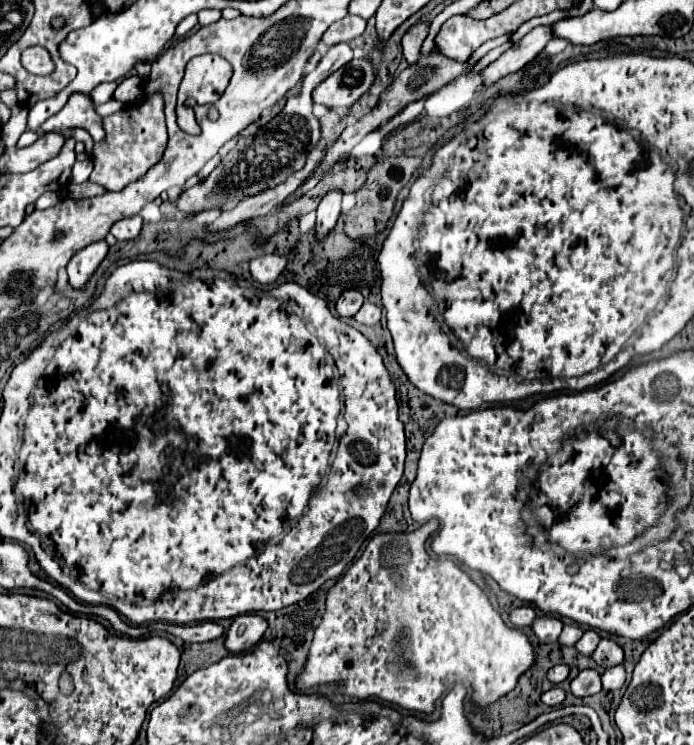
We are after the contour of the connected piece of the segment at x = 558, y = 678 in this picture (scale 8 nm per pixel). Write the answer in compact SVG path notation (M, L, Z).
M555 665L555 667L549 669L547 679L549 679L551 683L561 683L561 681L567 679L567 675L569 675L569 667L567 667L567 665Z

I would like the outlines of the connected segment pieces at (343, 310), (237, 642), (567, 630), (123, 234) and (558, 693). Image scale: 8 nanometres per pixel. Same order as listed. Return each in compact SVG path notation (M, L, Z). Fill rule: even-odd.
M345 291L345 293L339 297L335 309L337 309L337 313L339 313L341 317L355 317L355 313L361 309L363 301L365 301L365 299L363 299L363 295L361 295L359 291Z
M253 613L239 615L227 631L225 647L233 653L247 651L261 641L265 629L267 629L267 621L261 615L253 615Z
M567 625L567 627L563 627L563 631L561 631L561 635L559 635L559 643L561 645L575 645L579 639L581 639L581 635L583 635L583 629L581 627L577 627L577 625Z
M141 215L129 217L129 219L121 219L111 227L111 233L113 233L113 237L117 241L129 241L129 239L135 239L139 235L141 225L143 225Z
M553 687L553 689L549 689L549 691L545 691L545 693L541 695L541 701L543 701L545 705L551 705L551 707L559 707L563 699L565 699L565 691L559 689L559 687Z

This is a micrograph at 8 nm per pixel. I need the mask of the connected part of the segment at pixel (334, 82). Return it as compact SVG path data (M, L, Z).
M369 57L351 59L313 91L313 101L337 111L347 111L363 93L369 91L375 77L375 67Z

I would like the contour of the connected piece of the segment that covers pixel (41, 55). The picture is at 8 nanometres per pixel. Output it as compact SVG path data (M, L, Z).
M41 46L25 49L21 55L22 65L35 75L49 75L53 71L53 61L49 53Z

